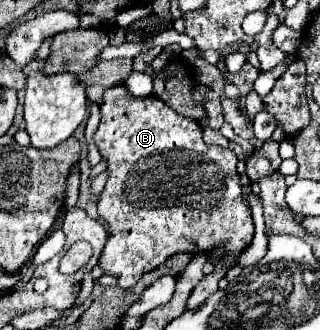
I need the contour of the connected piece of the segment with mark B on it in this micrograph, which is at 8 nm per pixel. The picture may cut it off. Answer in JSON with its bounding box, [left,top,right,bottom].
[93,85,253,289]

